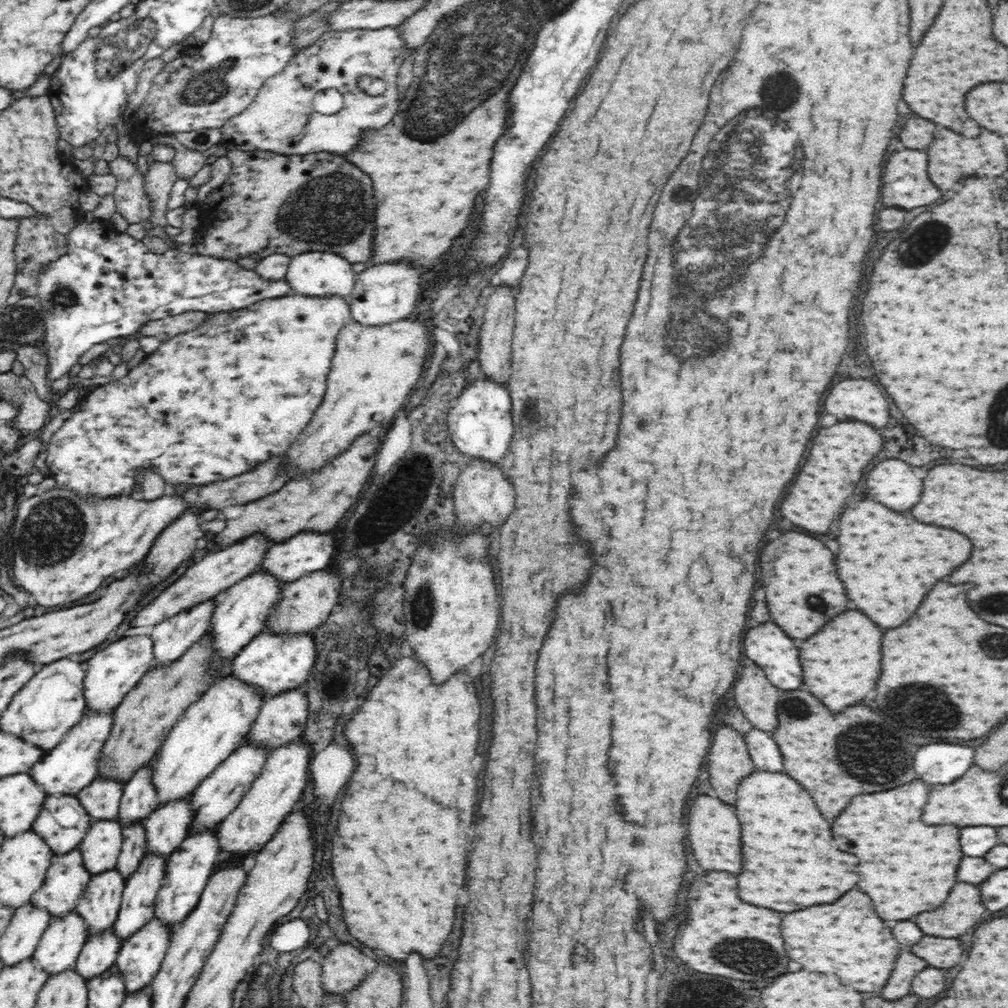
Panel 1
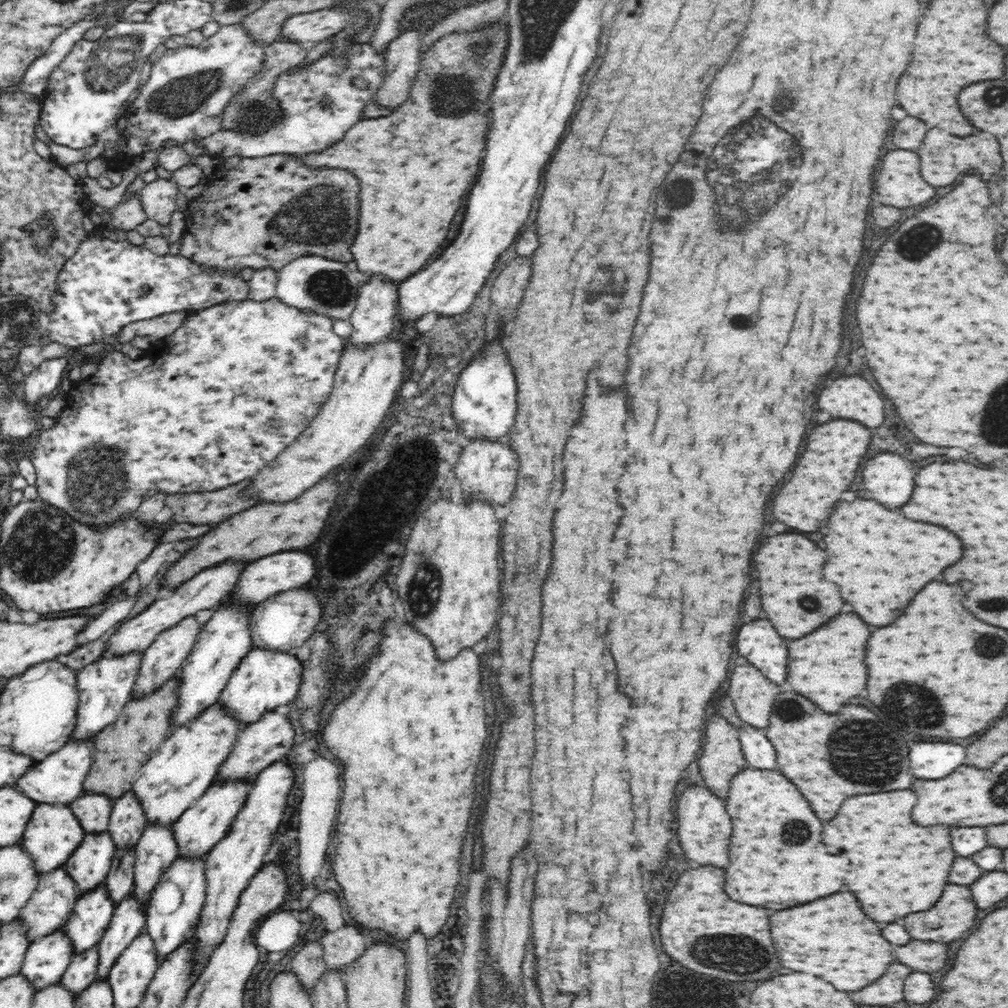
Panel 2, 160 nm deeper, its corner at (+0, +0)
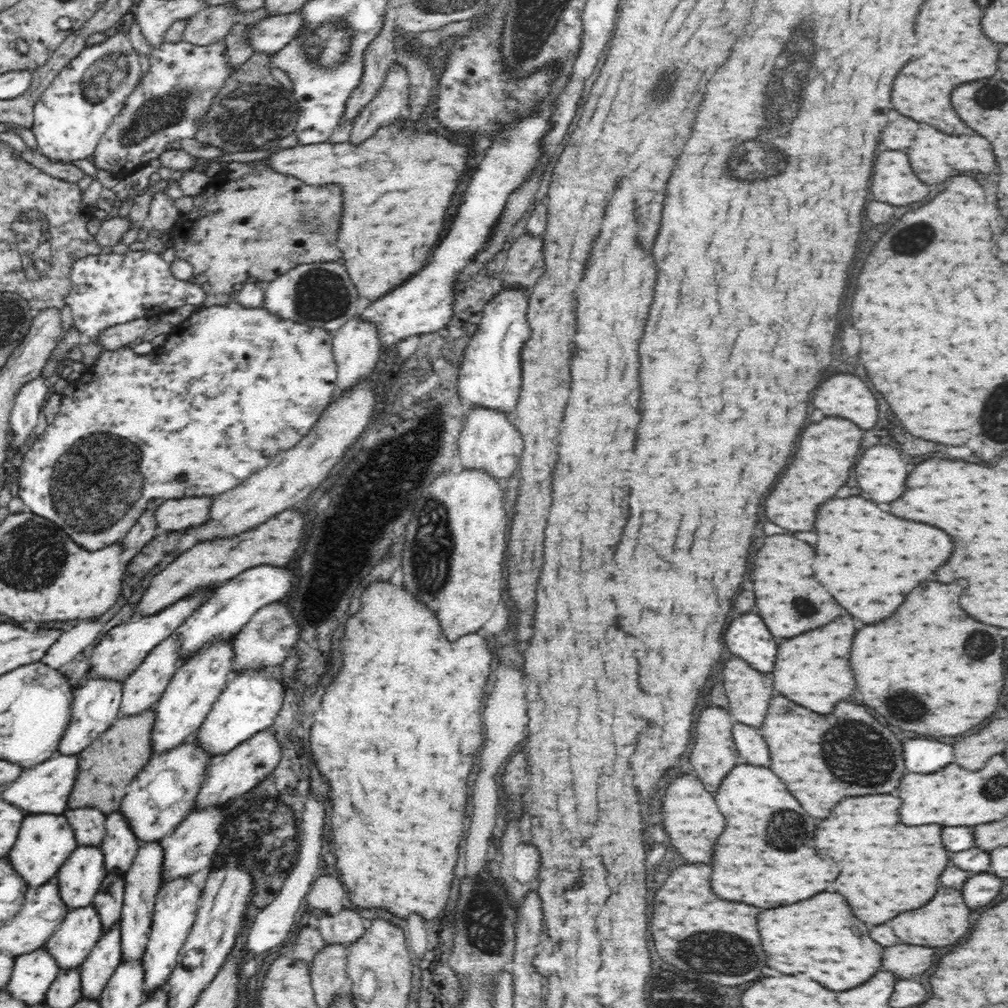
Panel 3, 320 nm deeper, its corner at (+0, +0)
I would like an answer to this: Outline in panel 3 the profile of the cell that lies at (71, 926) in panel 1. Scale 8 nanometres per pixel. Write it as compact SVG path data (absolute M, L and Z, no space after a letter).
M43 947L15 958L10 980L4 989L16 1000L21 1000L29 1007L34 1006L45 1000L46 993L59 972L56 961Z

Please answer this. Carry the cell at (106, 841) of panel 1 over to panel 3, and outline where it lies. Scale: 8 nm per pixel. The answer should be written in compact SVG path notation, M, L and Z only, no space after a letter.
M77 846L57 872L60 898L68 908L93 904L107 874L100 846Z

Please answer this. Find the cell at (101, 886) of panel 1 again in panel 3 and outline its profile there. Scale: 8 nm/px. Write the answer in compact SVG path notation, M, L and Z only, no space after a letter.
M93 905L74 908L59 924L44 948L60 970L80 966L102 936L99 914Z

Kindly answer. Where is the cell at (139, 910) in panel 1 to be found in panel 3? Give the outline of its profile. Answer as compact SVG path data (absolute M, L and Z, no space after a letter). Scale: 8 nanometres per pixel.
M117 921L110 930L102 933L98 943L81 968L81 998L100 1000L109 978L114 974L121 963L122 939L120 921Z

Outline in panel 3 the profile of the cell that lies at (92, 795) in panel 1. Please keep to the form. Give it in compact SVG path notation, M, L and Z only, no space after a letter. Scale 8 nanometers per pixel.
M96 808L67 809L64 816L71 824L77 846L101 846L106 815Z

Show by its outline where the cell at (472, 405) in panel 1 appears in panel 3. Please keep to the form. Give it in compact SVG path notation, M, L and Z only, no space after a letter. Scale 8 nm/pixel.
M522 287L503 288L484 305L482 322L471 336L458 370L458 395L468 409L482 406L508 415L516 408L522 384L520 354L532 334L526 315L529 292Z

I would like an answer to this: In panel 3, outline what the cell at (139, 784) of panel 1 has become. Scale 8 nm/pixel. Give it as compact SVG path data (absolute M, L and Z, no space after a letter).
M120 810L106 816L105 835L101 844L107 872L126 874L134 862L141 842L131 831Z

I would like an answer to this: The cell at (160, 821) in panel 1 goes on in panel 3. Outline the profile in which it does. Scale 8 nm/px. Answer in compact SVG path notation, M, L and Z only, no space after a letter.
M158 840L156 842L141 843L130 870L124 875L125 889L120 923L122 939L121 962L130 962L130 960L143 958L143 954L146 951L156 900L155 896L158 894L162 884L161 864L163 860L164 851Z

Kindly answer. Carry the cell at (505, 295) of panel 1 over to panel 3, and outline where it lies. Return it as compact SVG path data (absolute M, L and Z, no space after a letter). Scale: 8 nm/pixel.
M530 233L521 234L508 252L507 261L501 274L502 288L529 289L544 274L542 238Z

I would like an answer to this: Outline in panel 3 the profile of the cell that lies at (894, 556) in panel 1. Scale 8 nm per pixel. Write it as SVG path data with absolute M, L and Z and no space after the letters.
M862 496L834 498L822 504L814 530L818 534L814 576L830 588L842 608L864 624L892 616L912 588L928 580L952 552L952 540L946 532L928 524L900 520Z

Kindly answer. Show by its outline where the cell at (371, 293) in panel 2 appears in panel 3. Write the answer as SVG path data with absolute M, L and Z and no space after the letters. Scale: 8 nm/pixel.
M360 316L346 322L342 328L339 328L332 335L333 357L337 364L337 379L335 380L336 388L332 393L331 402L338 400L346 390L350 390L362 378L373 375L378 367L376 362L378 362L381 348L377 328L372 323L362 321Z

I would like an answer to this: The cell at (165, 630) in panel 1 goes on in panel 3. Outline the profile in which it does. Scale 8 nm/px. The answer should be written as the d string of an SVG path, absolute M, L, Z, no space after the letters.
M175 633L170 634L148 653L142 664L136 668L135 672L123 682L122 704L120 704L119 715L122 717L140 715L148 709L154 708L162 694L169 686L170 680L174 677L181 662L179 660L179 640Z

